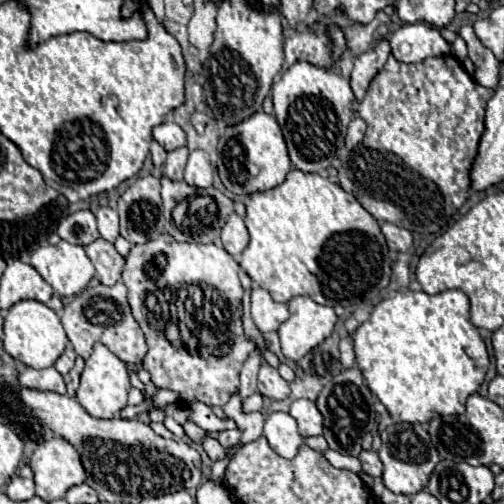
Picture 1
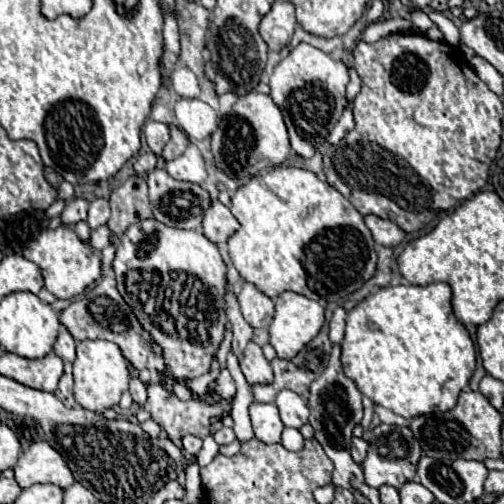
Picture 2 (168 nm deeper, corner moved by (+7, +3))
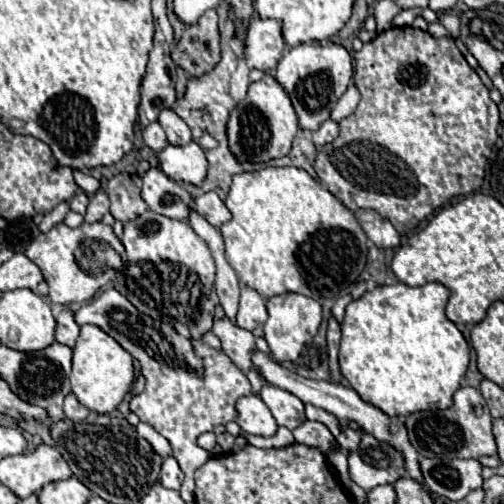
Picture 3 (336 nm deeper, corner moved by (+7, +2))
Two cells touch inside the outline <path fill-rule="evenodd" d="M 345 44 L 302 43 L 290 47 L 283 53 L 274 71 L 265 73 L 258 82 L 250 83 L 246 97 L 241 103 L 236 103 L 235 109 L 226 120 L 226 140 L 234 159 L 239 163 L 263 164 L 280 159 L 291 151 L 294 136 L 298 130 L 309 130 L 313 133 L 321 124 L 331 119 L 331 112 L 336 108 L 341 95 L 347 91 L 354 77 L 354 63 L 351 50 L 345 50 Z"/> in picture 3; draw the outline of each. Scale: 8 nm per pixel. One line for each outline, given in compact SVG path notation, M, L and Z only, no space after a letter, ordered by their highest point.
M302 43L290 47L283 53L272 72L277 83L289 96L294 112L297 114L299 129L313 133L321 124L331 119L331 112L336 108L341 95L347 91L354 77L354 63L351 50L345 50L345 44Z
M265 73L262 80L250 83L246 97L241 103L236 103L226 120L228 147L239 163L263 164L287 156L298 130L298 118L291 100L271 73Z

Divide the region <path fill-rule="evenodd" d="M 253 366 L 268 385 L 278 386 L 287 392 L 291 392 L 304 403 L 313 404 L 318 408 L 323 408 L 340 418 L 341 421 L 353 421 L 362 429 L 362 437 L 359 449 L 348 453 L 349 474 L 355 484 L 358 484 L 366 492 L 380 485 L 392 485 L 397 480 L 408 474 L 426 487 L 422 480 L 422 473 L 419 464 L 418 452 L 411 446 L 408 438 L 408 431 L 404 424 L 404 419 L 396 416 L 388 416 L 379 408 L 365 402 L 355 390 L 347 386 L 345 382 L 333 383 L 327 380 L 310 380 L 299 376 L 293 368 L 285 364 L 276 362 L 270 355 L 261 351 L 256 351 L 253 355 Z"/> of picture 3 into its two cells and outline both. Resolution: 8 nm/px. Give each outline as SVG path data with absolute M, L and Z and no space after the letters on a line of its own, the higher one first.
M256 351L256 355L253 355L253 366L265 380L267 380L268 385L278 386L278 388L283 388L287 392L291 392L294 396L297 396L299 400L304 403L313 404L313 406L318 406L318 408L323 408L327 412L331 412L340 418L341 421L353 421L360 426L362 432L369 433L375 436L377 440L389 442L389 444L396 445L398 449L401 449L403 457L405 457L405 469L407 469L407 474L410 478L414 478L417 482L420 482L422 486L426 487L425 481L422 480L422 473L419 464L418 452L411 446L408 438L408 431L404 424L404 419L396 416L388 416L379 408L365 402L355 390L352 390L350 386L347 386L345 382L333 383L327 380L310 380L299 376L293 368L285 364L276 362L270 355L265 354L261 351Z
M361 433L359 449L348 453L349 474L366 492L380 485L392 485L407 474L405 457L396 445Z

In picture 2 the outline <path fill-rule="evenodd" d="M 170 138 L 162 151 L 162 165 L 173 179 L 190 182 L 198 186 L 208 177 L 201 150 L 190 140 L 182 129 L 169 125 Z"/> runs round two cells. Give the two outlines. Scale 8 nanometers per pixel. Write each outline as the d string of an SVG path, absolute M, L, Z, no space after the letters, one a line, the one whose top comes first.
M169 125L168 127L170 138L165 148L163 148L161 161L179 157L179 155L185 152L186 147L190 145L190 140L182 129L179 129L175 125Z
M194 144L188 145L179 157L162 161L162 165L170 177L190 182L193 186L198 186L208 177L204 157Z

